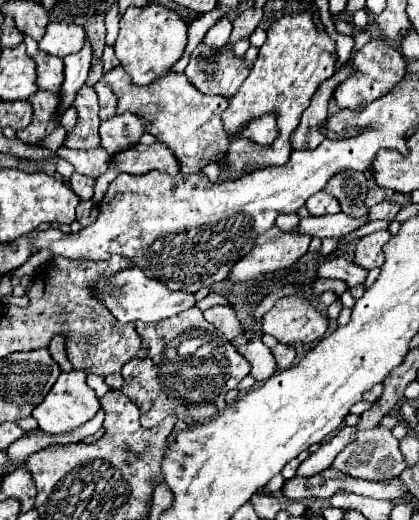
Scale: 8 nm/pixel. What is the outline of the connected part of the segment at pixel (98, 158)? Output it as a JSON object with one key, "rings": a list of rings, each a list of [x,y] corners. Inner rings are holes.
{"rings":[[[95,147],[91,151],[71,151],[71,149],[57,149],[59,157],[63,157],[65,161],[69,161],[77,173],[83,175],[91,175],[91,177],[99,177],[101,173],[107,171],[107,165],[111,161],[109,153],[103,147]]]}

